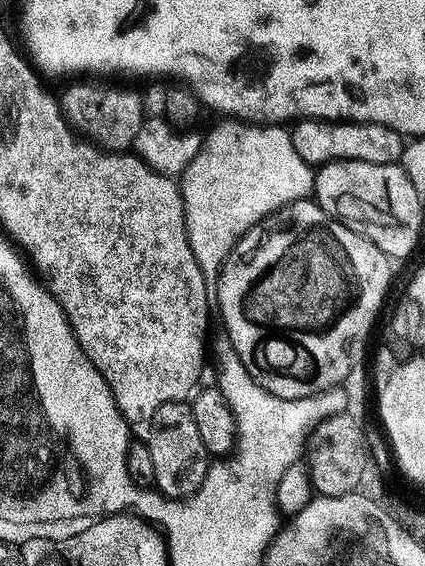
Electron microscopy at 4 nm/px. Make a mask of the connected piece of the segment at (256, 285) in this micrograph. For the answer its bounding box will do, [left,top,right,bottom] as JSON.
[219,199,392,399]

